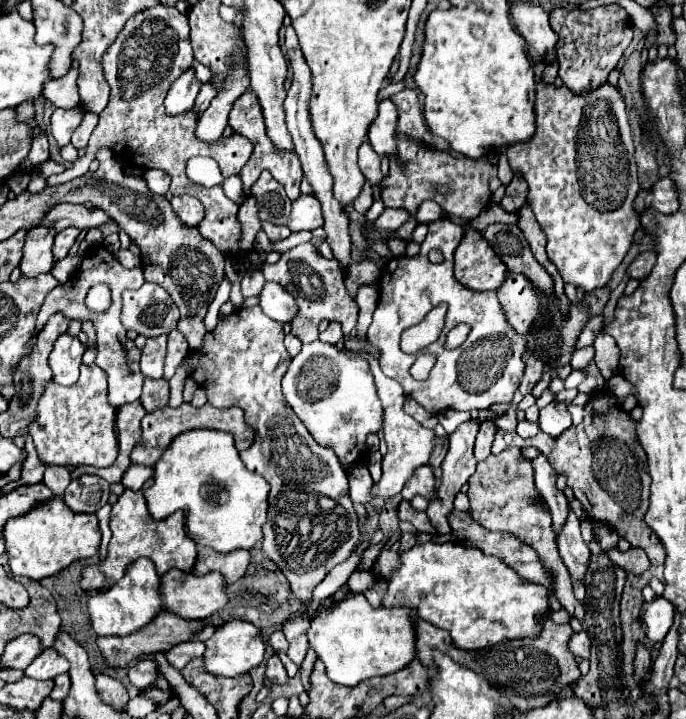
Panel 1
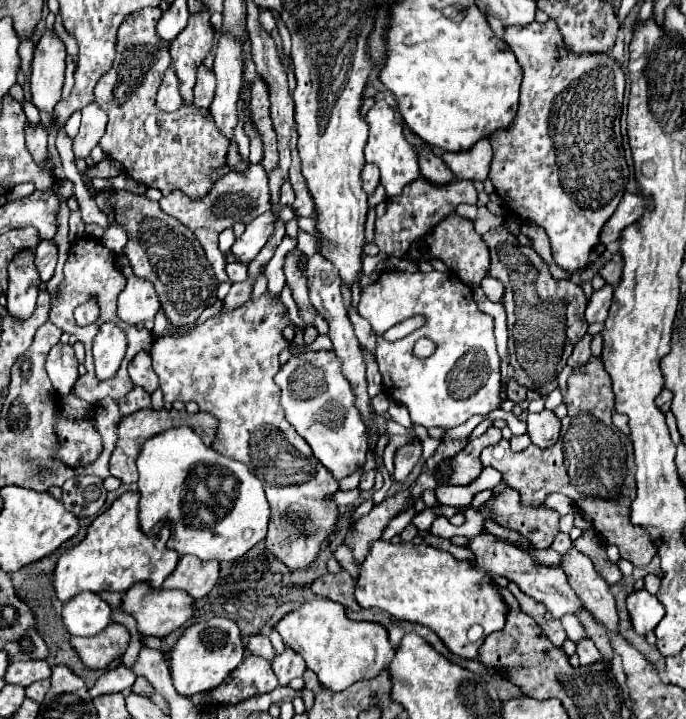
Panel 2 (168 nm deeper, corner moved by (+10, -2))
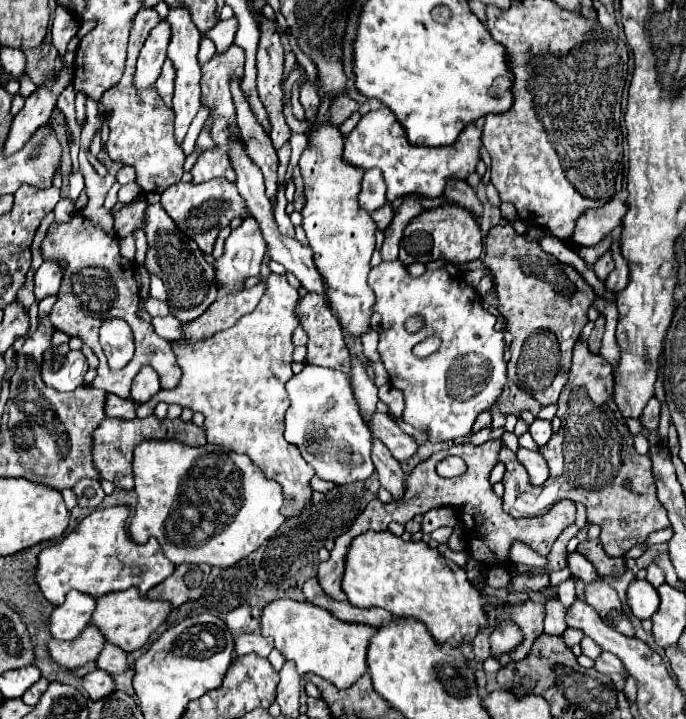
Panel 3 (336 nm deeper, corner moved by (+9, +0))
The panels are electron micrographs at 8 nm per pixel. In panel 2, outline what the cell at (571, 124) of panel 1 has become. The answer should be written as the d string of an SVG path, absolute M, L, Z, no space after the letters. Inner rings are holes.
M548 20L546 24L530 22L526 26L506 26L502 40L516 54L524 80L514 122L508 128L490 134L494 158L488 178L514 216L534 220L546 230L556 264L574 274L588 266L588 256L598 244L602 224L614 214L624 194L624 174L628 174L628 164L622 150L620 112L626 74L610 52L574 54L568 50L554 20Z

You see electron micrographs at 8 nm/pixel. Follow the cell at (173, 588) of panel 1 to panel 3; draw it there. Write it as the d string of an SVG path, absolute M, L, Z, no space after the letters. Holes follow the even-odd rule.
M129 588L123 592L111 592L107 596L99 596L95 616L91 622L103 632L103 636L111 644L115 644L127 652L135 652L149 642L151 634L157 632L157 628L161 628L165 624L165 620L169 618L171 612L173 612L173 608L171 608L171 604L165 604L165 600L141 598L137 588Z

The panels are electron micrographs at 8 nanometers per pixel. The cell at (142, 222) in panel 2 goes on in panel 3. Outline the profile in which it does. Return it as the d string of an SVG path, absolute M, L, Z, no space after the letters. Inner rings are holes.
M149 204L145 210L145 236L147 236L147 256L145 256L145 268L159 276L167 288L167 304L171 308L171 314L177 316L181 322L191 322L199 318L211 302L217 298L217 280L215 270L205 262L203 252L179 228L175 228L175 222L167 216L161 204Z

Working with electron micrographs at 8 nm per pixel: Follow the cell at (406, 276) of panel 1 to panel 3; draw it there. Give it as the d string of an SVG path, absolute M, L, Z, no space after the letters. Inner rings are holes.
M399 260L381 262L369 272L369 286L373 292L377 292L373 312L381 316L377 352L385 370L389 372L391 384L405 396L403 422L411 424L417 430L429 430L431 442L447 442L469 436L475 418L481 412L491 410L507 382L507 364L503 362L503 332L495 330L497 316L489 314L483 308L481 296L471 284L467 284L463 278L453 278L447 270L427 270L419 278L411 278L405 272L407 270ZM413 316L423 318L425 326L419 332L411 334L405 330L405 322ZM427 336L439 336L441 348L423 360L415 358L411 354L411 348Z

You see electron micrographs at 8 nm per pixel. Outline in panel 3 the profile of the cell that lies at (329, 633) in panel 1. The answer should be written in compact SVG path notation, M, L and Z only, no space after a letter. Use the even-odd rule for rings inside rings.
M275 600L267 604L261 620L261 634L273 638L275 648L287 660L295 662L299 674L313 672L337 688L349 688L369 670L367 642L371 642L375 632L377 628L335 620L335 616L331 616L325 608L315 608L313 604L295 600Z

